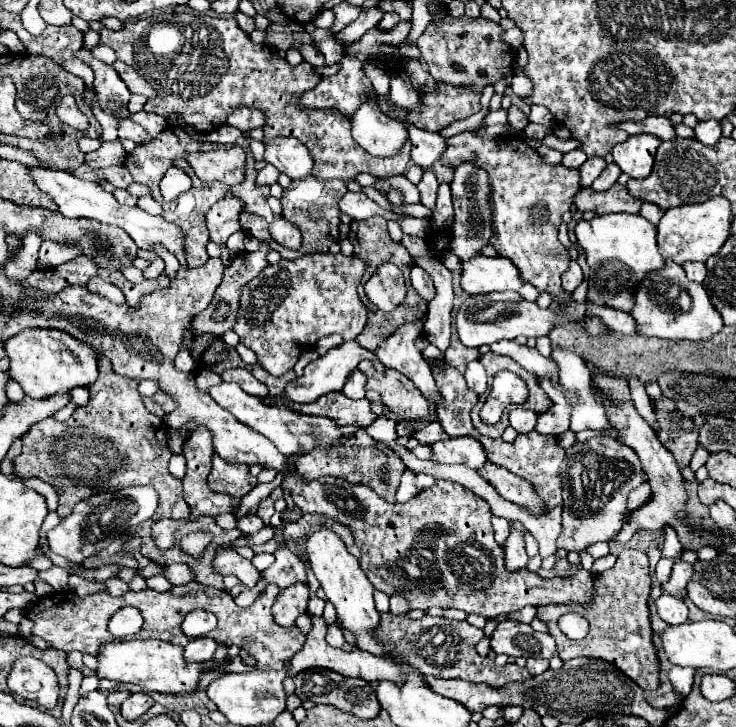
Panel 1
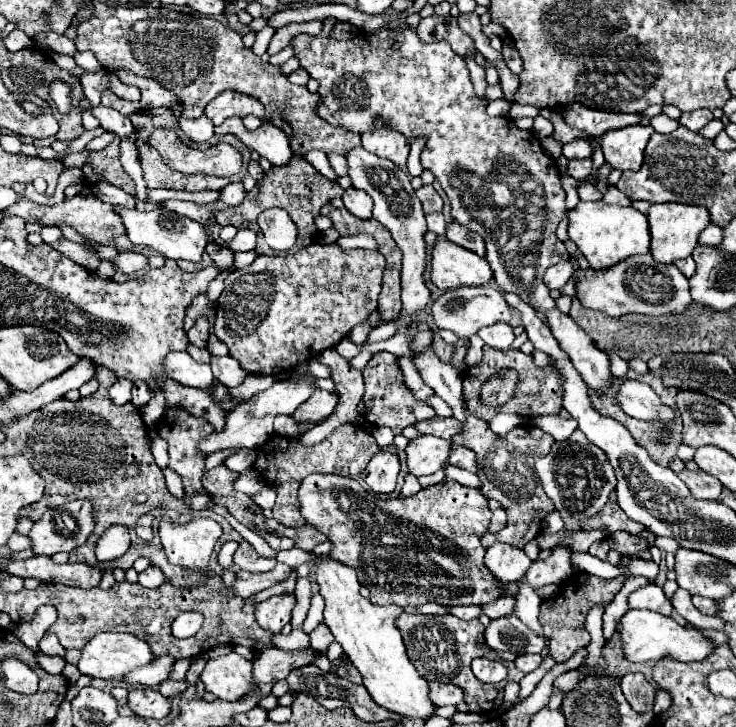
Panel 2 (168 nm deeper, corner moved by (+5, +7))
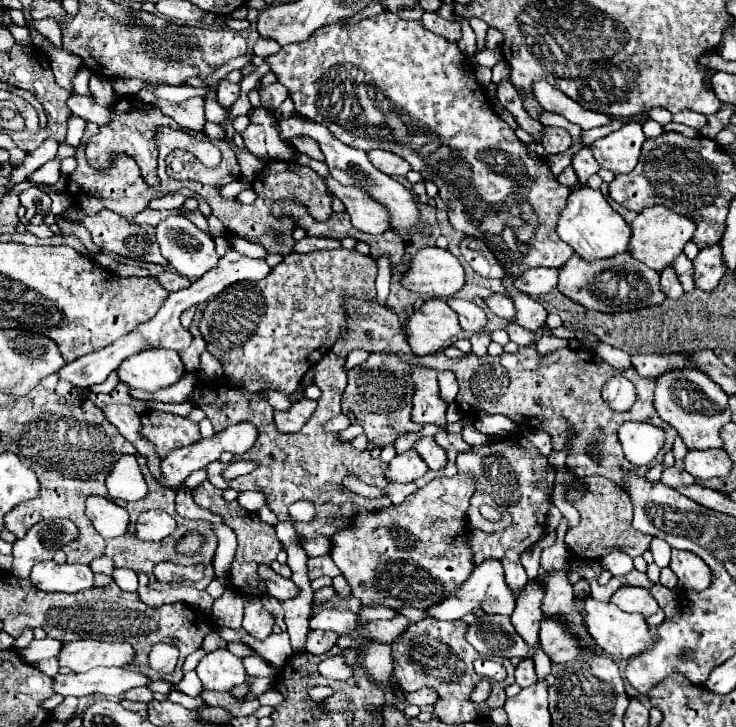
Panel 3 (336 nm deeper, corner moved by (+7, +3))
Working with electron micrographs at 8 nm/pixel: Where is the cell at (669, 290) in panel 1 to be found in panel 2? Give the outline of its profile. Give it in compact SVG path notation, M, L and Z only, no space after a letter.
M651 253L623 259L611 269L605 271L579 271L579 285L575 295L585 307L603 311L611 317L641 313L651 317L663 315L683 315L691 305L689 279L673 263L655 263Z

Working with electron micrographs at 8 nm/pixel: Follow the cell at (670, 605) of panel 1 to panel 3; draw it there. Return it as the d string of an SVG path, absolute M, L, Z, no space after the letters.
M623 585L621 589L617 589L611 595L611 603L615 603L625 613L639 613L645 617L657 613L659 609L657 601L653 599L653 595L647 589L631 587L631 585Z

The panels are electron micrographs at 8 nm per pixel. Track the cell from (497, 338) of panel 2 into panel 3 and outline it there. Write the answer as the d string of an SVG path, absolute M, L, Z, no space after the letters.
M449 297L447 303L449 303L449 307L453 311L457 311L463 331L467 331L467 333L481 333L485 329L485 319L487 317L485 317L485 311L481 307L477 307L471 301L457 299L457 297Z

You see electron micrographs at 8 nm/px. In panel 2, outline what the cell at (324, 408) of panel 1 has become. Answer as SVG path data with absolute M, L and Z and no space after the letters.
M317 389L311 399L307 399L307 403L303 403L303 407L299 407L295 411L295 419L297 421L313 421L313 423L319 423L323 419L327 419L333 409L337 407L339 403L339 397L337 393L329 393L325 389Z

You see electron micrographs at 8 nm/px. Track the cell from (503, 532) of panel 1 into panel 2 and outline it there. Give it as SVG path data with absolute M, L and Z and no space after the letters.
M491 501L489 507L493 511L493 519L491 519L489 533L497 533L497 531L501 531L505 527L505 511L503 511L503 507L499 503L493 503L493 501Z

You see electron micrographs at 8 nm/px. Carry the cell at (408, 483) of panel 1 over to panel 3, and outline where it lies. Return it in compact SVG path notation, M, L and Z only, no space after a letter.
M405 451L403 455L397 455L385 469L385 479L391 483L411 483L425 475L429 469L425 461L415 451Z

